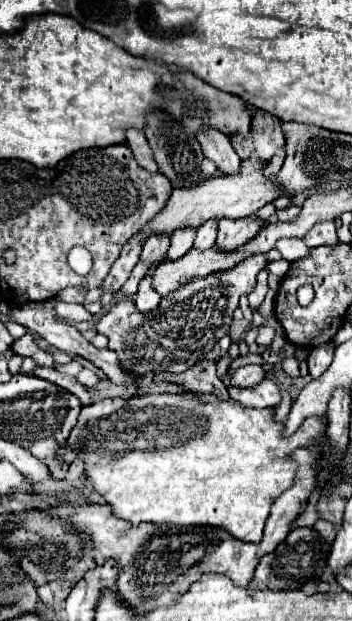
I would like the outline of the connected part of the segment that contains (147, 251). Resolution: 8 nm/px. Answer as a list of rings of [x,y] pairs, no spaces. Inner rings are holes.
[[[160,235],[160,237],[150,237],[150,239],[144,243],[140,259],[150,263],[150,271],[152,271],[158,263],[164,261],[164,253],[168,251],[168,245],[170,245],[170,237],[168,237],[168,235],[166,235],[166,237],[162,237],[162,235]]]

